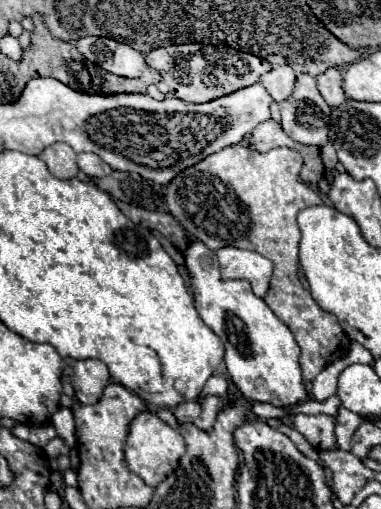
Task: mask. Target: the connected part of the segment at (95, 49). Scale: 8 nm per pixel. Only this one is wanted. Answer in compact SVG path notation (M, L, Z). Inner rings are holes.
M98 36L80 38L76 42L76 48L86 60L116 76L140 78L146 68L144 56L138 50L120 44L112 38L98 38Z

